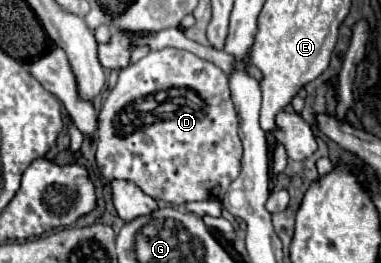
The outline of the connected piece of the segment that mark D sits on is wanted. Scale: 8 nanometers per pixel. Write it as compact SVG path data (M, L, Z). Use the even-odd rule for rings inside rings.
M163 48L119 70L119 80L99 112L95 162L109 184L111 180L131 180L155 200L169 204L187 204L193 200L221 202L223 192L227 192L229 184L241 172L243 146L237 128L239 120L229 96L227 74L187 50ZM171 88L177 88L177 96L165 96Z

